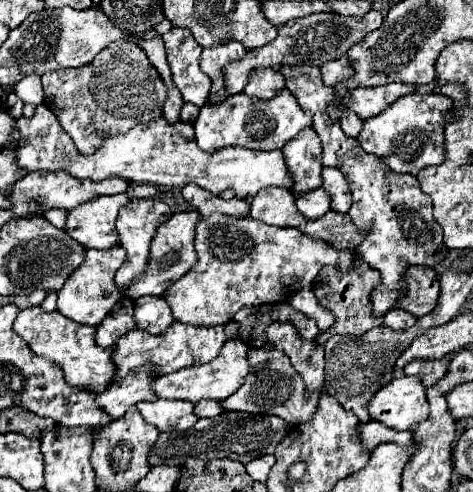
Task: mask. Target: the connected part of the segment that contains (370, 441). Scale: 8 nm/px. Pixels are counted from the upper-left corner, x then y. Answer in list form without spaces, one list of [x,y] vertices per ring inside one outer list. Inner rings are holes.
[[[360,422],[358,424],[358,438],[360,438],[360,446],[366,450],[366,452],[372,452],[378,444],[384,444],[384,442],[394,442],[394,444],[410,444],[412,442],[412,432],[406,430],[406,432],[398,432],[398,430],[392,430],[392,428],[386,428],[384,424],[380,422]]]

